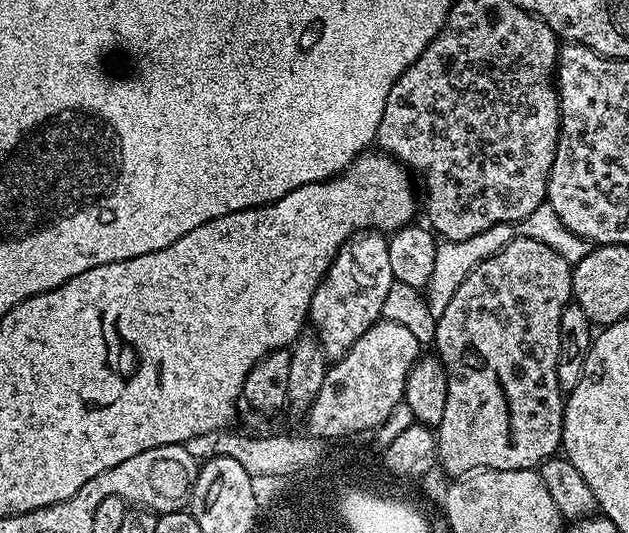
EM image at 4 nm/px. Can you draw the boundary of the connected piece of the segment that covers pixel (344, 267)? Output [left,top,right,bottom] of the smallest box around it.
[308,231,394,361]

